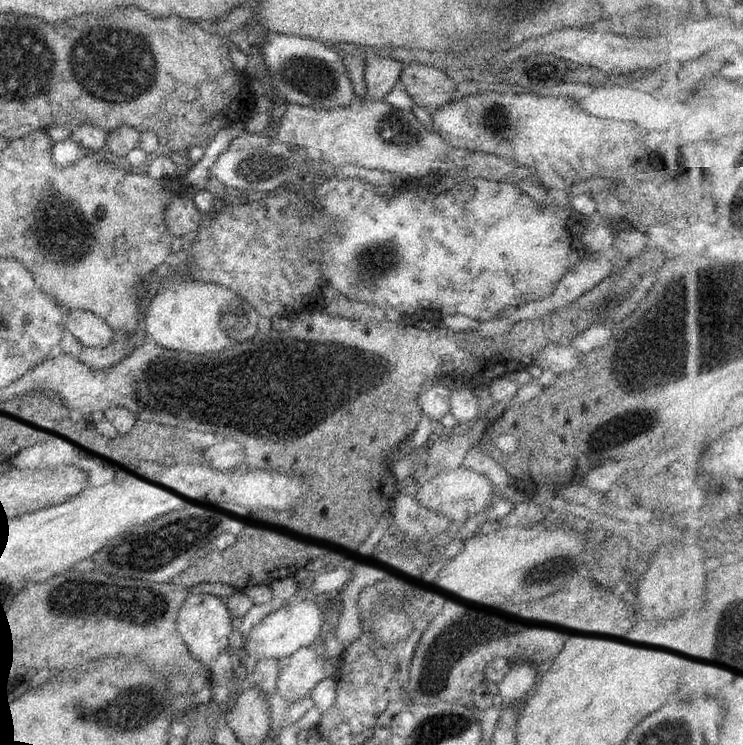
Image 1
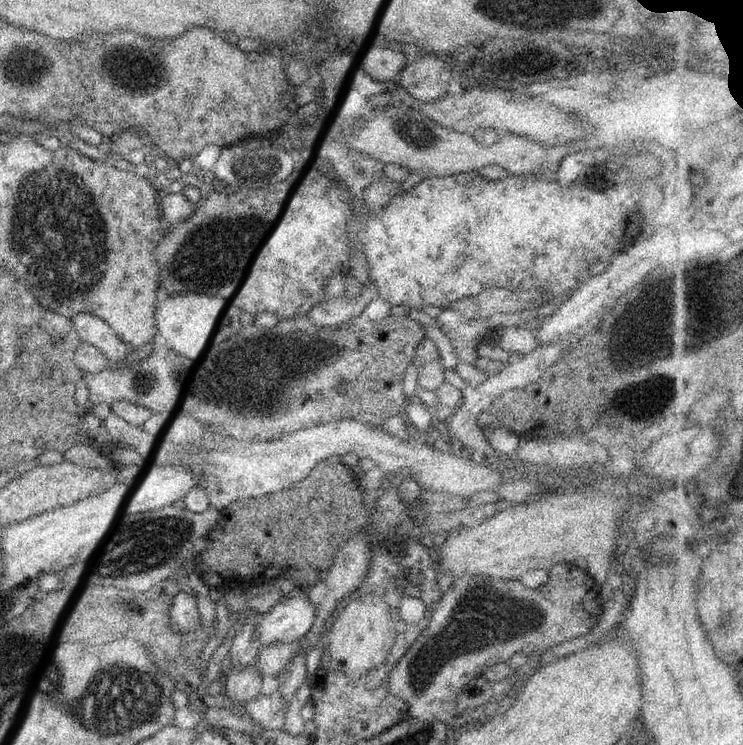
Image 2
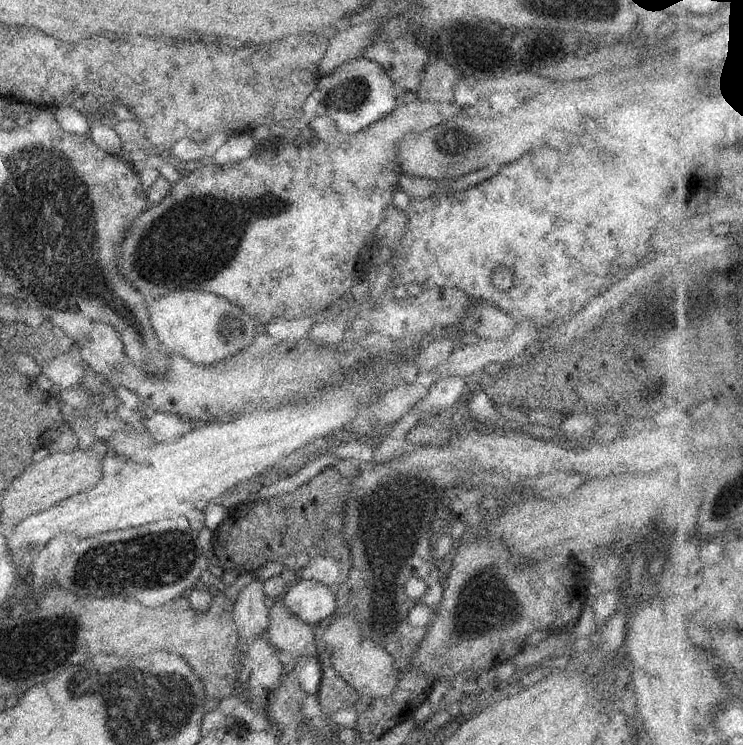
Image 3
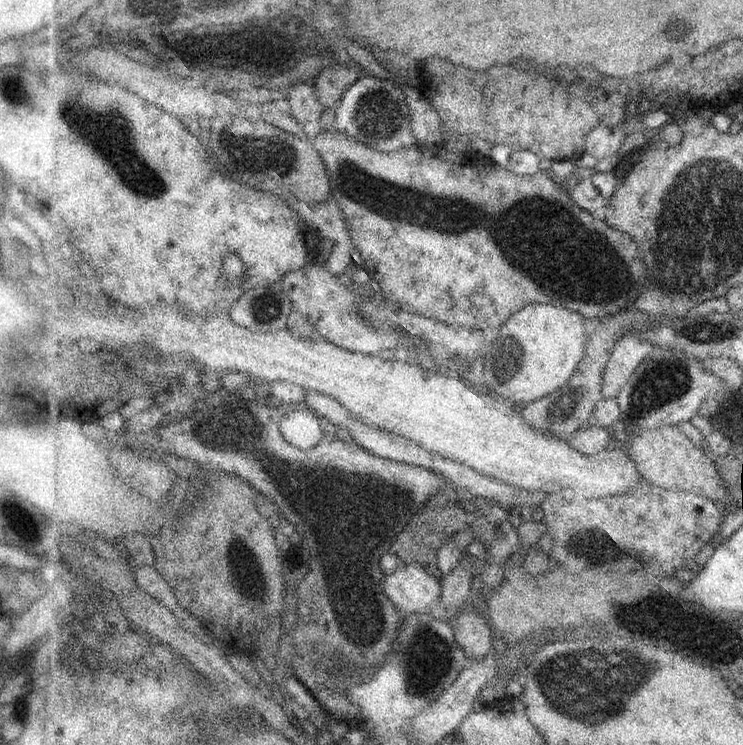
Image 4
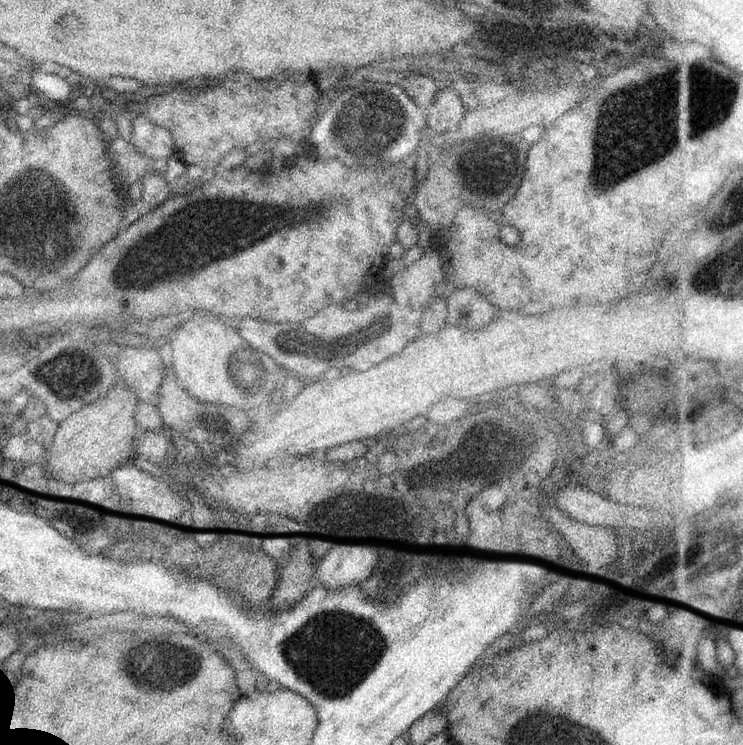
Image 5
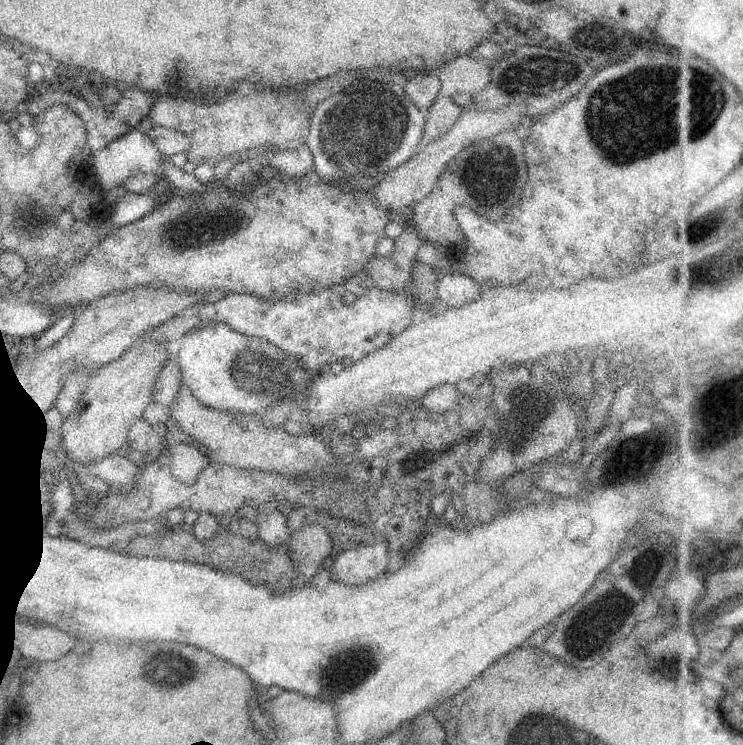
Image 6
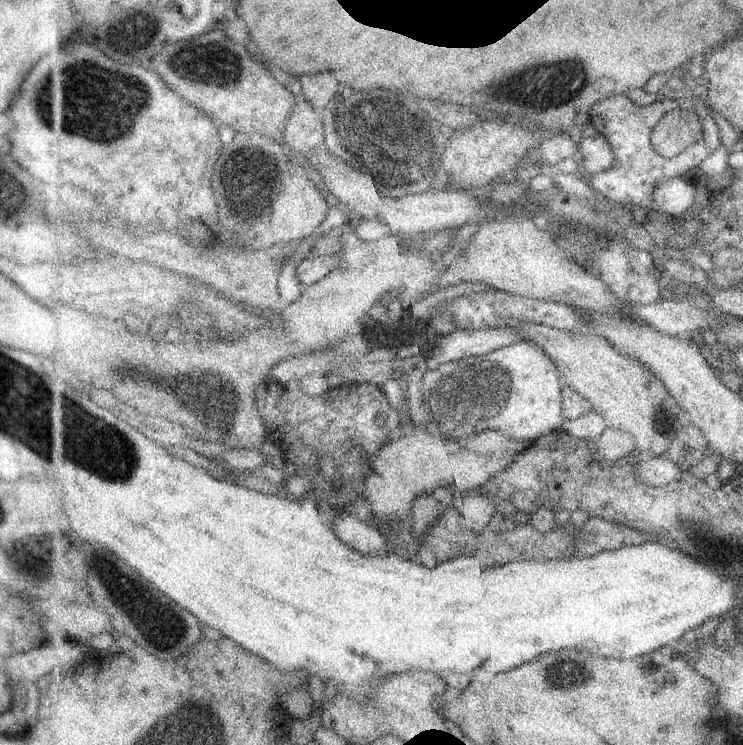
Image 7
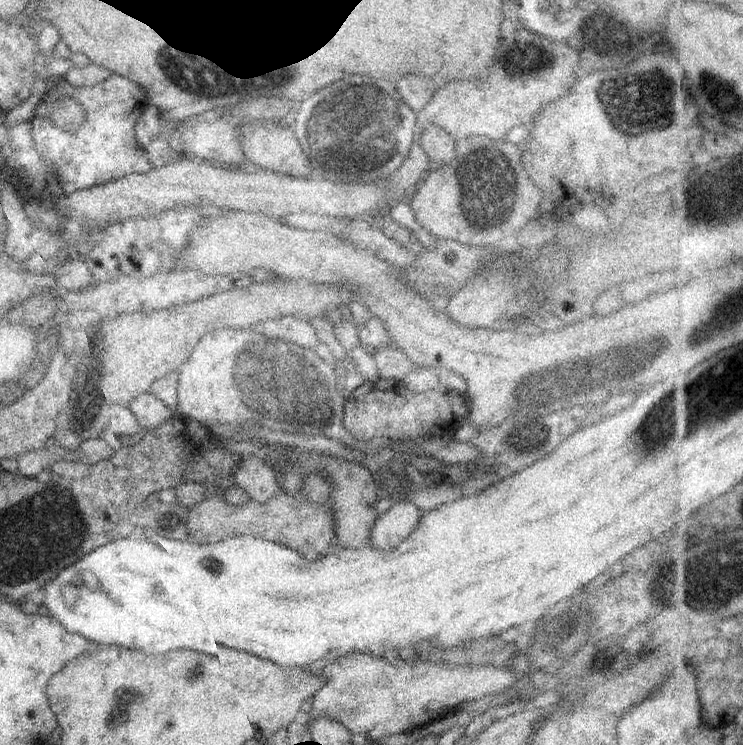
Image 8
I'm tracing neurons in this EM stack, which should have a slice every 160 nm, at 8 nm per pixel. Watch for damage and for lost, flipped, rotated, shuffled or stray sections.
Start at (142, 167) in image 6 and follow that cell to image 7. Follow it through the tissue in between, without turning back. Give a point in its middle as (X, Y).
(593, 150)

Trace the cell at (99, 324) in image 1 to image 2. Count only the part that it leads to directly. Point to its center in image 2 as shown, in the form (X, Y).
(94, 330)

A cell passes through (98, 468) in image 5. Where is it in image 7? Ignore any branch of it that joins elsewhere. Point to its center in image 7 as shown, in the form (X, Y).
(590, 367)

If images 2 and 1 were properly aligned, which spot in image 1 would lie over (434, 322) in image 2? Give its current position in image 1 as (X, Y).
(448, 332)

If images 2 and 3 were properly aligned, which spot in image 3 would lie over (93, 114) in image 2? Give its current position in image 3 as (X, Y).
(82, 103)

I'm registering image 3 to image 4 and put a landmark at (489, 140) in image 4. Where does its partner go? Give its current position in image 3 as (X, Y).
(255, 128)

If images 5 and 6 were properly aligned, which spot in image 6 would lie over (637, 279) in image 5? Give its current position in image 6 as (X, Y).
(638, 273)

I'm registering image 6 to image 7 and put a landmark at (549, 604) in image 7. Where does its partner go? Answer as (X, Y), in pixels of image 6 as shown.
(195, 595)

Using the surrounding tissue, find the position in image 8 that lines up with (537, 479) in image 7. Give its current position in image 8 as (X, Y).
(203, 462)

